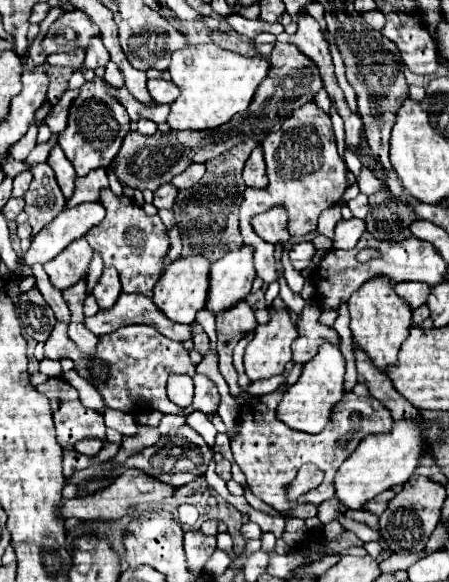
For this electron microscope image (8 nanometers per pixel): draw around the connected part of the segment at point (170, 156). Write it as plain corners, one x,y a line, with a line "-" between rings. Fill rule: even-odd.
276,43
270,55
270,63
272,63
270,75
262,81
262,87
258,87
258,91
254,93
250,107
244,113
234,115
234,119
216,129
168,131
168,133
156,131
150,137
138,131
130,131
120,147
120,153
116,155
116,169
114,169
116,177
134,189
156,191
160,185
170,183
176,175
180,175
190,163
206,163
208,159
214,159
224,151
230,151
234,145
244,143
246,139
262,143
270,133
282,127
282,121
290,117
294,109
314,99
314,95
324,87
318,65
292,43

